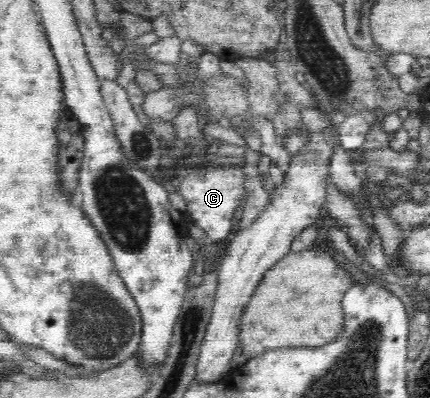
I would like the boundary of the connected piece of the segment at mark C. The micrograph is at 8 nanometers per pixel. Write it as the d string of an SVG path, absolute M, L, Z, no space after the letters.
M190 170L176 181L180 189L192 223L205 231L205 237L213 242L227 240L233 232L231 220L237 212L237 207L243 204L245 194L245 175L240 171L203 172Z

